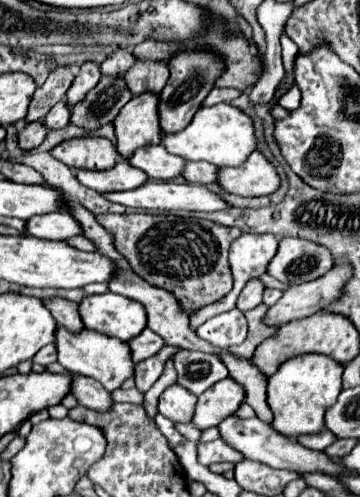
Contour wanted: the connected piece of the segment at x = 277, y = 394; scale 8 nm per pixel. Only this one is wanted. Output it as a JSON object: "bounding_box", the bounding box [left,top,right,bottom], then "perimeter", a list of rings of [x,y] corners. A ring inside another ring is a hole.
{"bounding_box":[267,353,343,437],"perimeter":[[[321,353],[297,355],[287,359],[267,379],[267,403],[273,411],[273,429],[285,437],[297,437],[301,433],[317,433],[325,429],[323,415],[329,405],[337,401],[341,393],[343,365]]]}

